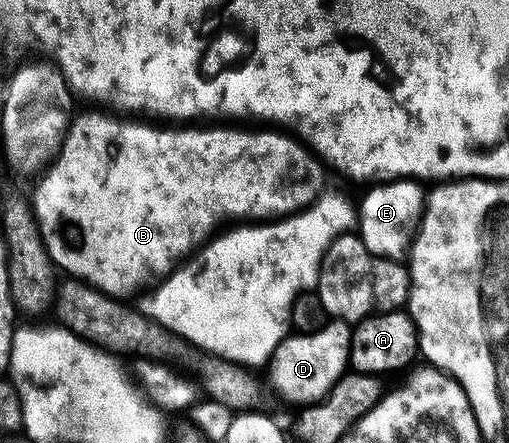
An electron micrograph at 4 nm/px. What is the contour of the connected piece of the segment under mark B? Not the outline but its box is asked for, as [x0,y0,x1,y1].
[30,108,325,295]

